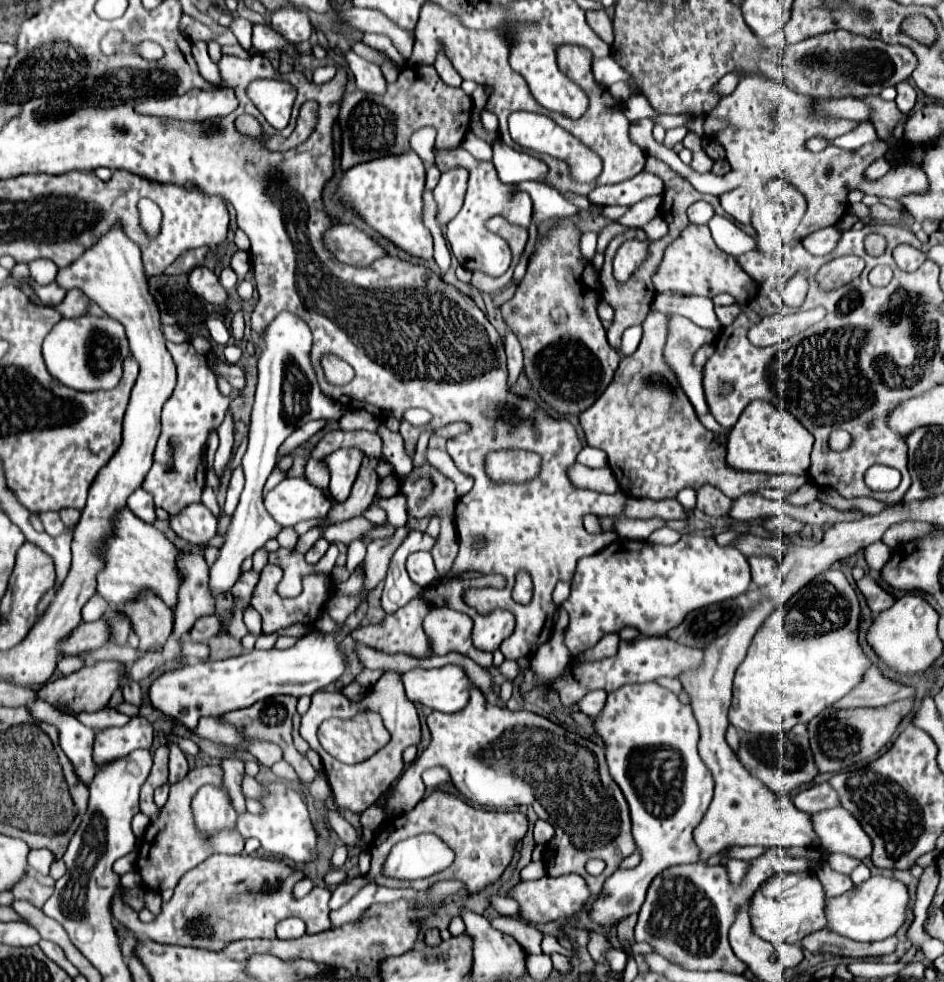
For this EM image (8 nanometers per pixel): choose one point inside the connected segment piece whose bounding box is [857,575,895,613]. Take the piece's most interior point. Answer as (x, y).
(877, 599)

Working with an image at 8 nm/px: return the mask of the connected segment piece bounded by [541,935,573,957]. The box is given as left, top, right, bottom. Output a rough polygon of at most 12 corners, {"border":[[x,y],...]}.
{"border":[[543,936],[541,947],[546,955],[560,953],[567,957],[573,951],[563,948],[557,938]]}

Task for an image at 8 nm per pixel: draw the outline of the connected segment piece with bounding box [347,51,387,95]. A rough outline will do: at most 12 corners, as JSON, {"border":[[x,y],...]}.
{"border":[[347,53],[349,69],[359,91],[381,95],[387,91],[377,65]]}

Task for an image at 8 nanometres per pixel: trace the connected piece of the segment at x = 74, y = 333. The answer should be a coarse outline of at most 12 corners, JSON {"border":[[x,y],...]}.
{"border":[[111,317],[61,319],[43,341],[49,375],[113,389],[131,353]]}

